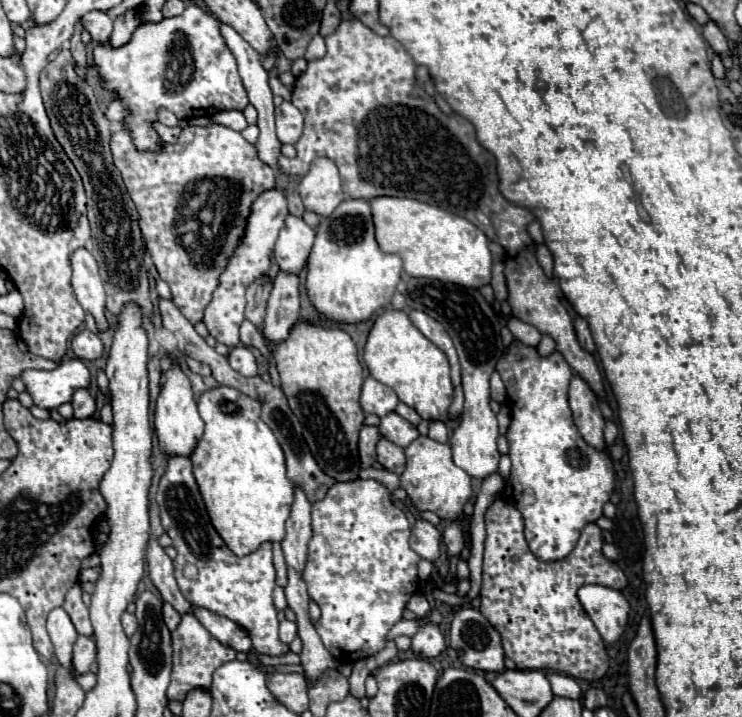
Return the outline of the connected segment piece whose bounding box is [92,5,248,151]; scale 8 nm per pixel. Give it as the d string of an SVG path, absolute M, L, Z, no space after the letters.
M190 5L178 17L166 17L160 23L140 23L134 31L132 39L122 47L112 45L96 45L92 51L94 67L102 79L102 87L112 91L116 99L128 109L128 115L122 119L124 129L130 133L134 147L138 151L162 151L162 139L154 131L152 123L158 121L158 109L168 109L180 119L188 119L196 113L216 113L216 111L242 111L248 105L248 97L244 97L244 85L240 81L236 61L224 39L220 37L220 29L216 19L204 9Z

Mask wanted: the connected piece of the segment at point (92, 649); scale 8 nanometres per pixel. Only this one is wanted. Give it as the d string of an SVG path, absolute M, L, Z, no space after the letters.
M80 635L74 645L74 675L90 671L90 663L96 659L96 641L94 635Z

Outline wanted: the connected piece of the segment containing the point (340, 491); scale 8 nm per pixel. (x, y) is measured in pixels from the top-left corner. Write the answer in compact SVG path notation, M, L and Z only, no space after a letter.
M356 479L336 483L322 501L312 505L312 531L314 537L308 543L304 581L308 585L308 595L320 605L322 611L320 619L314 623L316 631L324 647L342 663L372 657L384 647L386 633L402 619L402 611L418 587L416 565L420 557L408 545L410 523L406 515L390 501L390 491L380 481Z

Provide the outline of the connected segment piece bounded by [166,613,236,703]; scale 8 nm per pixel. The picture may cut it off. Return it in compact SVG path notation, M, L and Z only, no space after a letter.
M186 613L184 619L180 621L180 625L172 631L172 647L174 647L174 669L172 669L172 681L170 687L166 691L168 699L174 701L184 701L186 695L194 689L202 689L202 691L210 691L212 685L212 673L228 663L236 659L236 651L220 645L202 625L200 621L196 621L194 615Z

